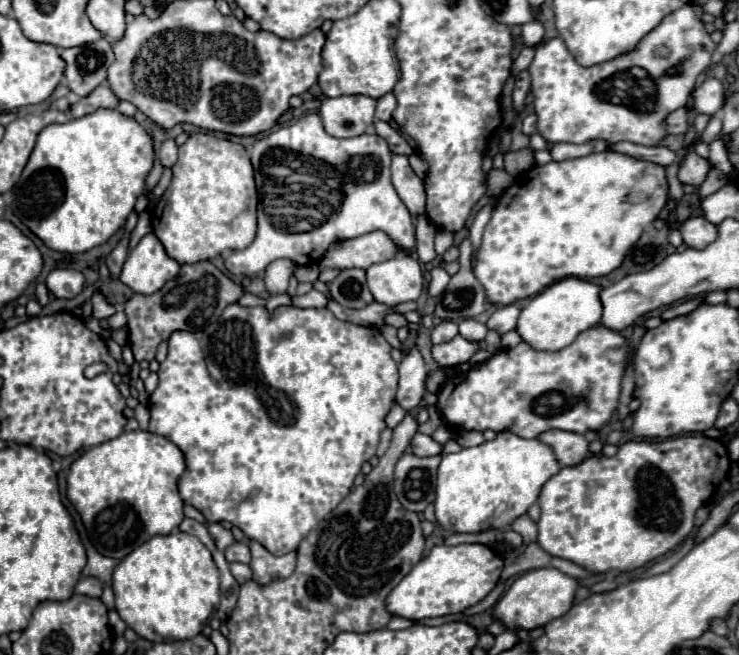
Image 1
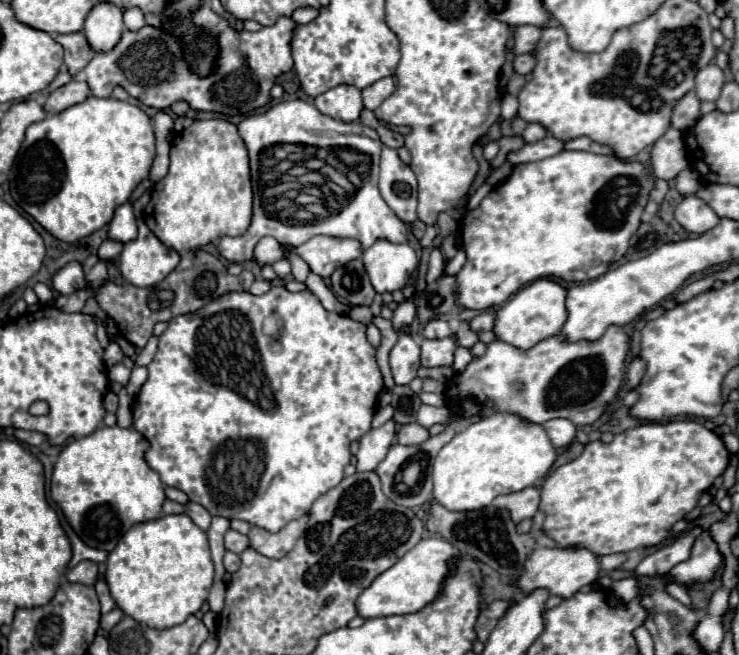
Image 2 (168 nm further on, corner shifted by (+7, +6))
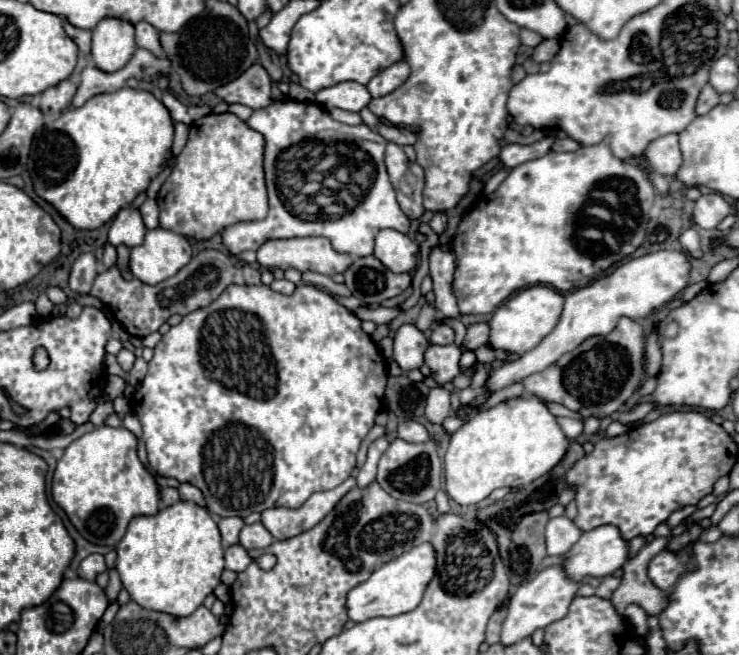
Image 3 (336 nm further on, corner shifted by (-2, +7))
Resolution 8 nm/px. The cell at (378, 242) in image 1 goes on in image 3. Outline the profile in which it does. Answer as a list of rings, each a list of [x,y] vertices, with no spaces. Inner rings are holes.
[[[303,237],[303,239],[271,239],[267,243],[263,243],[257,251],[257,259],[259,265],[263,267],[293,267],[297,271],[317,271],[323,275],[335,275],[335,273],[343,273],[351,263],[353,257],[347,253],[339,253],[333,249],[333,245],[329,243],[329,239],[325,237]]]

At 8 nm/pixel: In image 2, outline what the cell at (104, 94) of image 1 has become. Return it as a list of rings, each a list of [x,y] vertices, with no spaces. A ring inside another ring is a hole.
[[[72,80],[72,82],[56,88],[56,90],[48,96],[48,100],[46,100],[46,104],[44,104],[44,112],[46,112],[46,114],[58,114],[58,112],[62,112],[64,108],[70,108],[70,106],[74,106],[74,104],[84,102],[88,96],[90,96],[88,84],[84,84],[84,80]]]

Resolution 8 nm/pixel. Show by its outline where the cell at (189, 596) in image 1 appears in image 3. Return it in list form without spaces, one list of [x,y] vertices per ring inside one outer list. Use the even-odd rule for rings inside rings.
[[[179,501],[151,517],[135,517],[117,545],[117,573],[131,599],[169,615],[191,615],[219,585],[223,573],[223,547],[217,523],[203,507]]]

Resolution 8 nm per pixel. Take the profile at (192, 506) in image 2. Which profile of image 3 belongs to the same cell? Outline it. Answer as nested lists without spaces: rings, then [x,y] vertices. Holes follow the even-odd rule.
[[[181,483],[181,487],[179,487],[179,495],[181,495],[183,501],[193,501],[193,503],[197,503],[199,507],[205,507],[205,499],[203,499],[201,491],[199,491],[195,485]]]

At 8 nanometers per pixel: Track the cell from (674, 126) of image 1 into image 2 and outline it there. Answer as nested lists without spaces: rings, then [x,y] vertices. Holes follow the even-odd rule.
[[[688,92],[682,100],[676,102],[672,114],[672,126],[680,132],[686,132],[696,124],[698,118],[700,118],[700,100],[694,92]]]

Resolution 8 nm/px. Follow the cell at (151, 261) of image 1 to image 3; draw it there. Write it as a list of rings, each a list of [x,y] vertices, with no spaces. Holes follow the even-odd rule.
[[[163,227],[151,229],[145,241],[131,249],[129,269],[147,285],[157,285],[173,277],[191,259],[191,243]]]

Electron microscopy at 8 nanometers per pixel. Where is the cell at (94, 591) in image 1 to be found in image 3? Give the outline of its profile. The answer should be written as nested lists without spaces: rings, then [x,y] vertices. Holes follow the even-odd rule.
[[[89,555],[87,559],[81,561],[81,565],[77,569],[79,577],[89,579],[89,581],[95,581],[95,577],[99,573],[103,573],[103,571],[105,571],[105,559],[103,559],[103,555]]]

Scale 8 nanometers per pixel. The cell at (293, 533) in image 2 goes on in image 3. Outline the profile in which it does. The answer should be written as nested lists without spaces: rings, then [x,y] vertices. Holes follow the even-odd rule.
[[[349,477],[345,483],[341,483],[331,491],[313,493],[299,509],[285,509],[285,507],[267,509],[261,513],[261,523],[275,539],[297,537],[315,527],[351,487],[355,487],[355,477]]]

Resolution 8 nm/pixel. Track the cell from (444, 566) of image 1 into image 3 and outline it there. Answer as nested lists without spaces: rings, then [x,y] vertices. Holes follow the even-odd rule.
[[[423,543],[419,547],[413,547],[411,551],[395,557],[393,561],[377,569],[365,583],[351,589],[351,593],[347,595],[349,619],[361,623],[373,617],[395,617],[413,611],[421,603],[425,587],[431,583],[435,573],[437,573],[437,555],[433,555],[433,545]]]

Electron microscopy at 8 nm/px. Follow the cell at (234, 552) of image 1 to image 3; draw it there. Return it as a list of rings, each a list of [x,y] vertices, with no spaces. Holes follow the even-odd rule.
[[[253,523],[253,525],[245,525],[239,533],[239,545],[249,549],[265,549],[273,543],[275,539],[271,537],[271,533],[261,525],[261,523]]]

